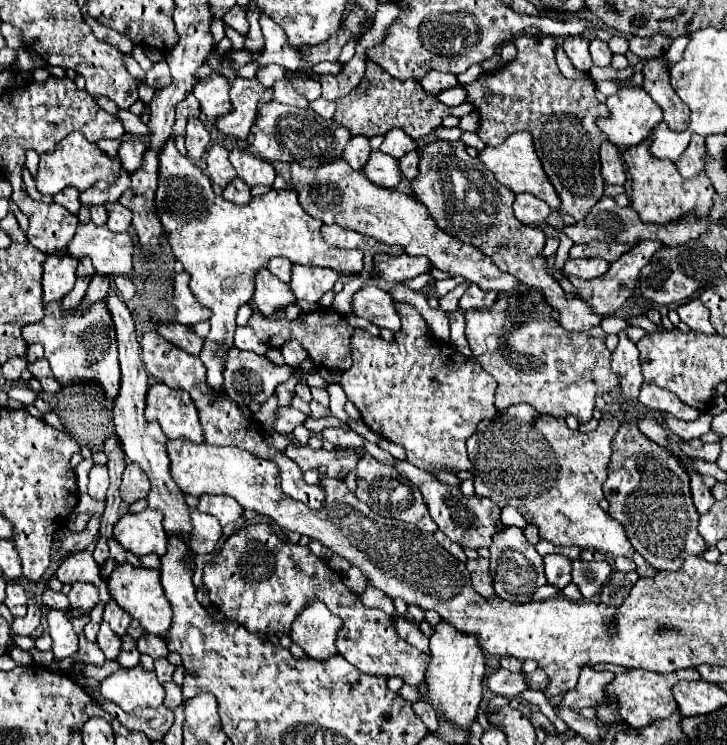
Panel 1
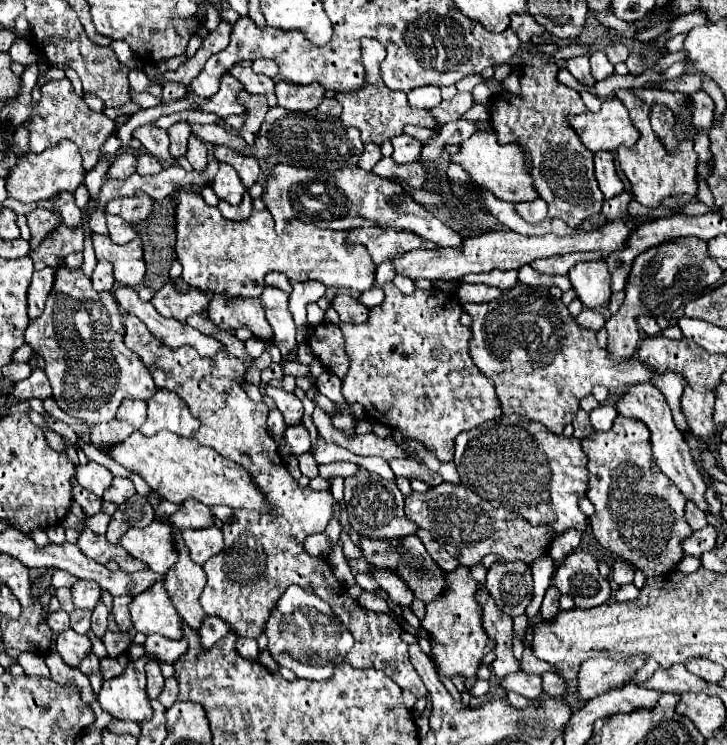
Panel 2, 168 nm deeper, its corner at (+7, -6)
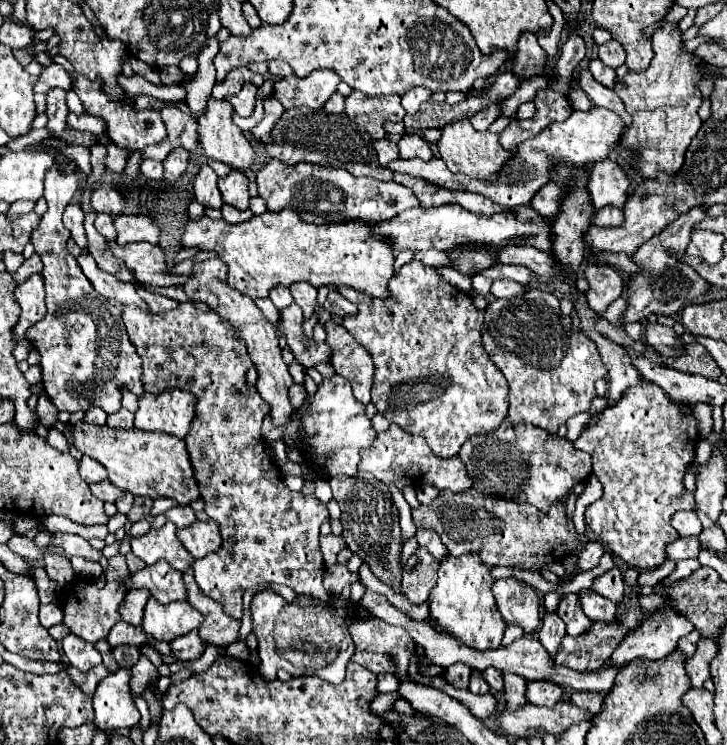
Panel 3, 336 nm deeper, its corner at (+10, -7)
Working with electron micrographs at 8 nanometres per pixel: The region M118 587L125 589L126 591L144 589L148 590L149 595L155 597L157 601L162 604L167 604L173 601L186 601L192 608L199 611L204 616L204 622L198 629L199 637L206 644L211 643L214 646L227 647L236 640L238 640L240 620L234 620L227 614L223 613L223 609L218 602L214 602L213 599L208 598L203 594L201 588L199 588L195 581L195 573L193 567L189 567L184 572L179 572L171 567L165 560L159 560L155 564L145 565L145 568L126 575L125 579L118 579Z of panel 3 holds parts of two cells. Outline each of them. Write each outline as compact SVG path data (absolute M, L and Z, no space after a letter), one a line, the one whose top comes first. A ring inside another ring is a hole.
M165 560L145 565L145 568L118 579L118 587L126 591L144 589L162 604L186 601L186 588L182 572L175 570Z
M193 567L182 572L182 578L186 588L186 602L204 616L204 622L198 629L202 641L227 647L238 640L241 621L227 616L218 602L203 594L195 581Z

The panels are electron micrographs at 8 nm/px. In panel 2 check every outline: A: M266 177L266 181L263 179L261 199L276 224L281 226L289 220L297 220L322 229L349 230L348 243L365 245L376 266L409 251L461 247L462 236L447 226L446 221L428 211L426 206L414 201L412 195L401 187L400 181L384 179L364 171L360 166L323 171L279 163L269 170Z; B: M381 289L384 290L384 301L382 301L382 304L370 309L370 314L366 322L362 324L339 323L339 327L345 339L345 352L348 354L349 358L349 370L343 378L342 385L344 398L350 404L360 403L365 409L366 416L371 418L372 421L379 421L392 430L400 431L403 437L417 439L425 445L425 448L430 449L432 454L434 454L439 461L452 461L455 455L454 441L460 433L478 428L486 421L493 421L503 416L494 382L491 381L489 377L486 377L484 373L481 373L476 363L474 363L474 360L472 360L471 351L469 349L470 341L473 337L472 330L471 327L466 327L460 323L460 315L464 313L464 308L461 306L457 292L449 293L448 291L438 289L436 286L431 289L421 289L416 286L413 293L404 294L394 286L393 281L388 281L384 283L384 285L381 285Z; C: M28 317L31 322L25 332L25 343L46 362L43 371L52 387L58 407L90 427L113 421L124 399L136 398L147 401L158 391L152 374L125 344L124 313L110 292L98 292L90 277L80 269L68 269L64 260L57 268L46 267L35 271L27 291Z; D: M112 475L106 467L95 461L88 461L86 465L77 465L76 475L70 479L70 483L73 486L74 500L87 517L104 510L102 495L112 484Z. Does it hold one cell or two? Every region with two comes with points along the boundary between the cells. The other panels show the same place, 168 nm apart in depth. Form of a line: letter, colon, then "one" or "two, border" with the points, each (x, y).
A: two, border (349, 230), (354, 227), (375, 225), (408, 229), (425, 239), (429, 239), (436, 246)
B: one
C: two, border (55, 268), (54, 283), (43, 310), (31, 320)
D: two, border (75, 475), (76, 480), (86, 490), (90, 490), (101, 497)

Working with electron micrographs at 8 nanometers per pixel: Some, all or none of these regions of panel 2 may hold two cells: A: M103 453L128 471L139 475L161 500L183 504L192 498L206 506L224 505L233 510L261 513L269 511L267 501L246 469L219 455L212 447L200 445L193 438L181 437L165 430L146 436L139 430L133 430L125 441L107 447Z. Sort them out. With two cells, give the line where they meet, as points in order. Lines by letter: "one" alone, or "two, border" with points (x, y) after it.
A: one

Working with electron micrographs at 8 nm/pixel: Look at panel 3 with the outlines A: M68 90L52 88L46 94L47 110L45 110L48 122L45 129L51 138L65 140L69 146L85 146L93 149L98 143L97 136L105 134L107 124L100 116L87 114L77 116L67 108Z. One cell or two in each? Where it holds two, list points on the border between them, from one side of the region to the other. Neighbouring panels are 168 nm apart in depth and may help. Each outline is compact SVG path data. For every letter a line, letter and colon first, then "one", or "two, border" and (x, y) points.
A: two, border (70, 112), (67, 115), (67, 123), (71, 127), (90, 131), (96, 136)

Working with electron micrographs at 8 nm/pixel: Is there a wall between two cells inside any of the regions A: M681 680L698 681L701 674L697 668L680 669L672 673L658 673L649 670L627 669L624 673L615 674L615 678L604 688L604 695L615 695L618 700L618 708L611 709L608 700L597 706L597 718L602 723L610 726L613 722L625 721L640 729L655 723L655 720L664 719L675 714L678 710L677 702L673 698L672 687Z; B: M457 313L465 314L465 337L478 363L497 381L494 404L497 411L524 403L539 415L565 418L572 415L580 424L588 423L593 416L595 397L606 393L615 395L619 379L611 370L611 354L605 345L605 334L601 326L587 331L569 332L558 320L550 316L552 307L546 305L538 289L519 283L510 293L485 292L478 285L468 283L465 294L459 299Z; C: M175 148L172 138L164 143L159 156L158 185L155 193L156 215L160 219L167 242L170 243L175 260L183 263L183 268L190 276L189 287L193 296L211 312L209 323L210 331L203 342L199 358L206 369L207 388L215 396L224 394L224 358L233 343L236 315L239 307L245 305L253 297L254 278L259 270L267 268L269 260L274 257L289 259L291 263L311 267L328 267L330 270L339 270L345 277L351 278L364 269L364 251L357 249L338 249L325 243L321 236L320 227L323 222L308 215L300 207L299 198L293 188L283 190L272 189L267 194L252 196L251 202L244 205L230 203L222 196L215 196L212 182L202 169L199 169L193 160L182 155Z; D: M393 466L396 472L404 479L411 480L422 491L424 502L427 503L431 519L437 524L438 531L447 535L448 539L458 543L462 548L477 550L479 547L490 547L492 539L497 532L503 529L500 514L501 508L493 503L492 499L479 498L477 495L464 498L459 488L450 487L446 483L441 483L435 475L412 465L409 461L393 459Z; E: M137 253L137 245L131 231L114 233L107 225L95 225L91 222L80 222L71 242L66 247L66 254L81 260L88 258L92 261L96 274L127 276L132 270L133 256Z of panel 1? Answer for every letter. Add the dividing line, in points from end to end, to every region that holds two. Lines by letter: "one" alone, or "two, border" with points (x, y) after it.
A: one
B: two, border (498, 294), (489, 305), (479, 309), (470, 308), (464, 313)
C: one
D: one
E: one

